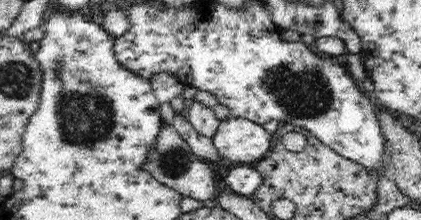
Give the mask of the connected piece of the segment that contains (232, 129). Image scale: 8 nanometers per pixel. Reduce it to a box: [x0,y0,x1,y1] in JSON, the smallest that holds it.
[212,117,273,165]

